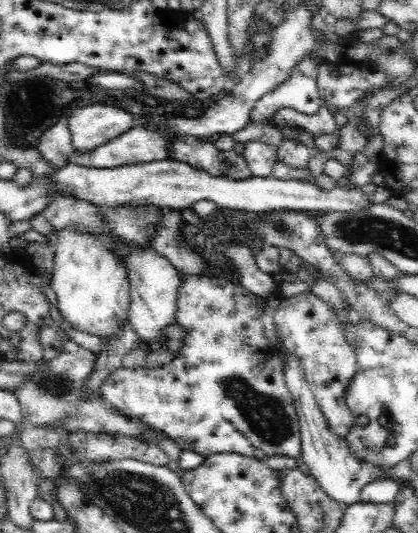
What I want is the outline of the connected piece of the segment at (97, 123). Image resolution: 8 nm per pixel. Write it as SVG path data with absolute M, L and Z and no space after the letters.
M91 104L69 115L75 150L90 150L129 131L134 125L135 113L115 104Z

